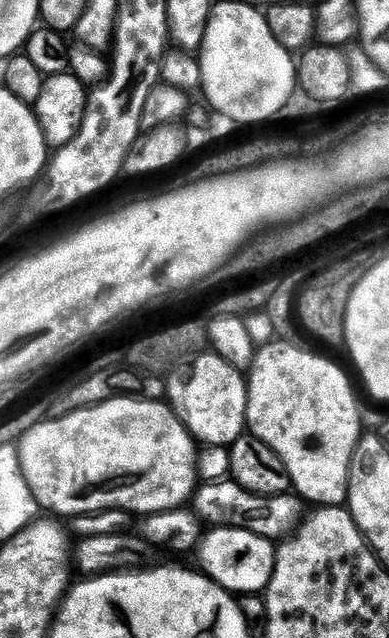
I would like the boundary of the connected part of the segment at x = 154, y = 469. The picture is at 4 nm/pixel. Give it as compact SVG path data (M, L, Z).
M115 398L109 402L103 402L97 406L92 406L88 410L79 410L70 416L61 418L49 417L43 422L39 422L32 430L27 430L23 438L19 439L18 449L20 451L20 466L24 469L26 480L30 484L30 492L36 497L37 507L41 511L57 510L60 514L65 514L71 520L81 514L98 514L102 510L127 510L129 515L147 516L157 514L163 510L174 510L185 505L184 502L193 497L198 489L198 475L196 472L196 456L198 453L197 443L185 428L183 422L177 418L171 405L159 402L144 402L140 398Z

